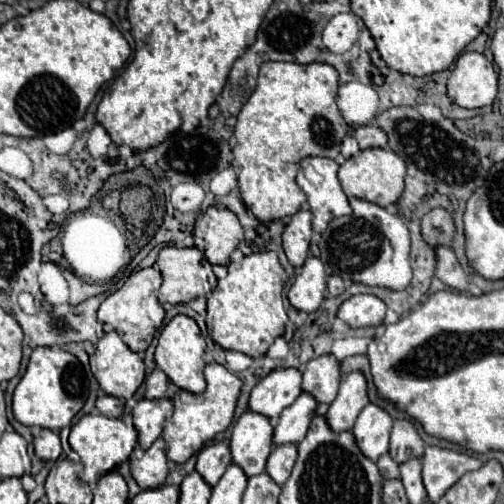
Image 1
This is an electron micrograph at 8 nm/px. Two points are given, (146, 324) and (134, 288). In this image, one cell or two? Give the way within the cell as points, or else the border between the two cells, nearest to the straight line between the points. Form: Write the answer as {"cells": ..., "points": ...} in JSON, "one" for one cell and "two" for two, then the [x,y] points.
{"cells":"one","points":[[141,317]]}

